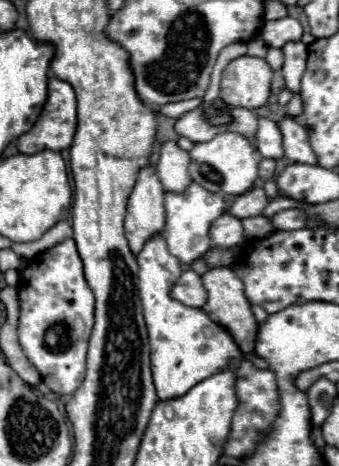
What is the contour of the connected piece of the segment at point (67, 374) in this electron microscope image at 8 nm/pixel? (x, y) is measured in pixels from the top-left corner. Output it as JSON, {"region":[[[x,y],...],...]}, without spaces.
{"region":[[[65,239],[57,243],[55,247],[35,255],[29,265],[19,273],[19,301],[21,301],[21,317],[19,317],[19,343],[29,359],[29,363],[39,371],[41,381],[57,395],[71,395],[85,377],[85,353],[87,353],[87,341],[93,329],[93,309],[95,309],[95,297],[89,289],[85,277],[83,277],[83,263],[77,253],[75,241]]]}

